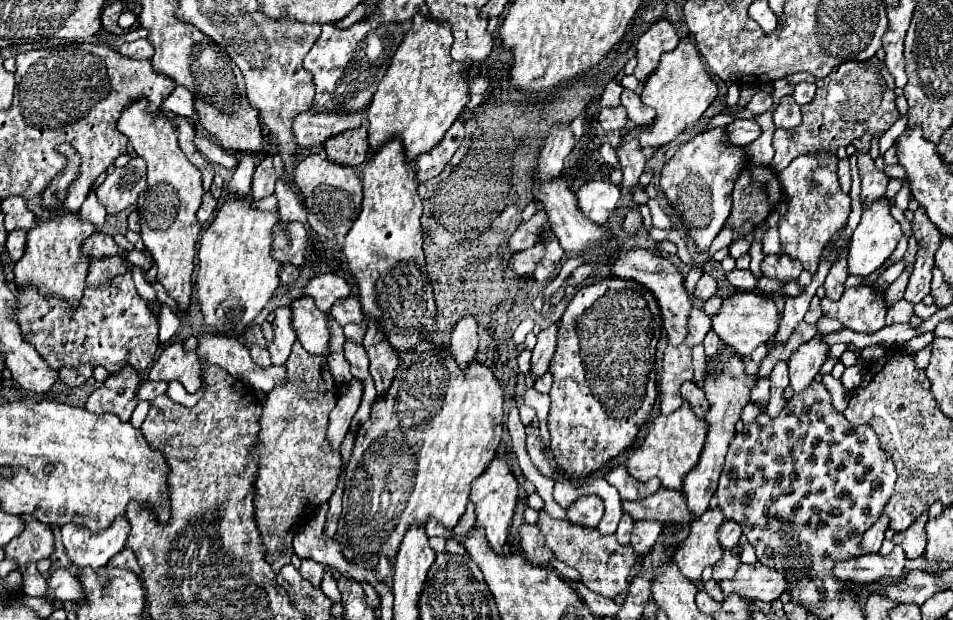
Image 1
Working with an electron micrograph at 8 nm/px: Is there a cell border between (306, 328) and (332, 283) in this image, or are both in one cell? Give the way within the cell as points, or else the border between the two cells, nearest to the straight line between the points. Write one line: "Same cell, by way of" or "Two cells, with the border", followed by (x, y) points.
Two cells, with the border (302, 297), (312, 298), (314, 300), (315, 306), (319, 310), (329, 313)

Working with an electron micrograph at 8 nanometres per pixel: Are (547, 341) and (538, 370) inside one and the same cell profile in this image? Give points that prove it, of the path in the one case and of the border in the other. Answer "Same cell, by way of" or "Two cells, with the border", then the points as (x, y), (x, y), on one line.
Same cell, by way of (542, 360)

